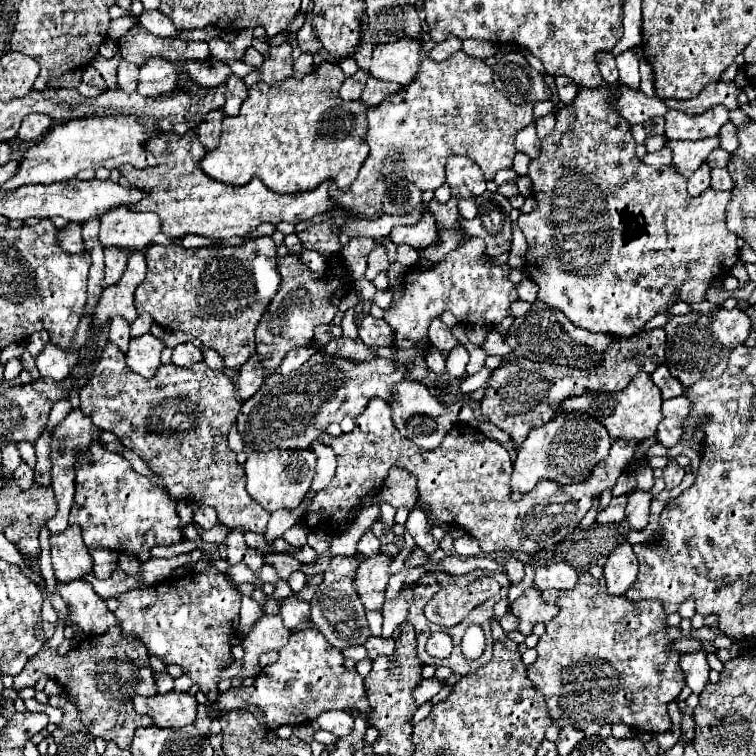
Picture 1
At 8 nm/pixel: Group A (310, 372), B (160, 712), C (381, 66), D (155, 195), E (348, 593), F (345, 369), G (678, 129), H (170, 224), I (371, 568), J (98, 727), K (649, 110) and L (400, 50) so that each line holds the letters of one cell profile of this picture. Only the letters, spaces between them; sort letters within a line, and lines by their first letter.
A F
B
C L
D H
E
G
I
J
K

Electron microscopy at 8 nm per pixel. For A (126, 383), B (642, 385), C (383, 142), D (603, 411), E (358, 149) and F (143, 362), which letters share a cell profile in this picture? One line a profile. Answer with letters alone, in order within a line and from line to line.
A
B D
C
E
F

